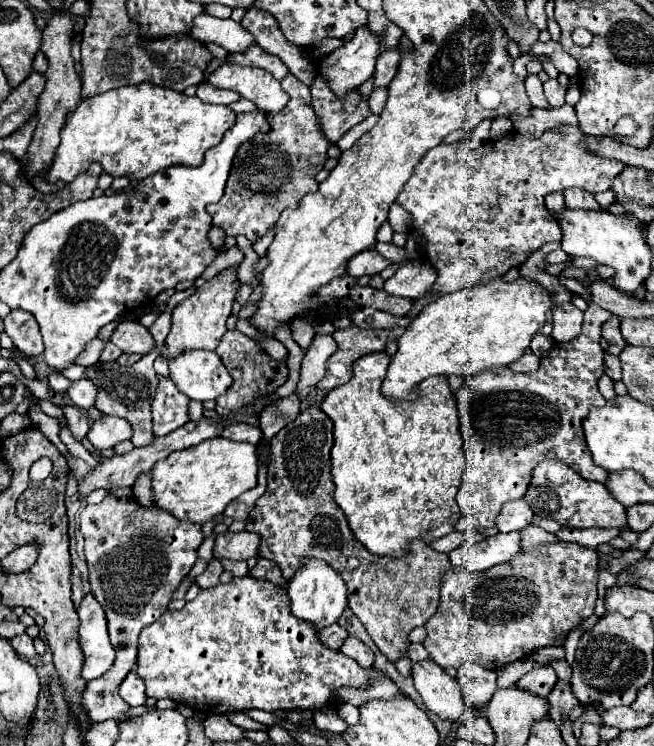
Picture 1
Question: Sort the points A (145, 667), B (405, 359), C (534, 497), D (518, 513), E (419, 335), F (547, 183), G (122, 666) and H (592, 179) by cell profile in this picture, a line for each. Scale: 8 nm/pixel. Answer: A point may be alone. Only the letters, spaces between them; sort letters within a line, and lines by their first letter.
A
B E
C
D
F H
G

